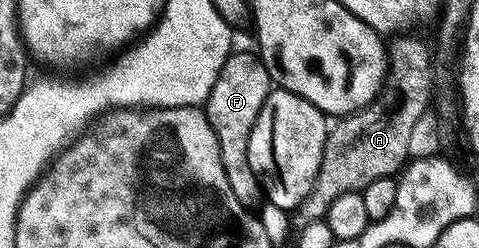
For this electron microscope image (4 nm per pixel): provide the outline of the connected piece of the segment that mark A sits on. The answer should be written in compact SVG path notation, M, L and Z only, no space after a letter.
M398 37L389 44L386 81L373 103L341 116L335 122L338 124L327 130L320 173L316 173L314 187L300 208L306 219L323 218L328 205L340 193L362 192L372 181L397 176L407 166L412 125L431 106L432 96L431 48L410 38L414 37Z

